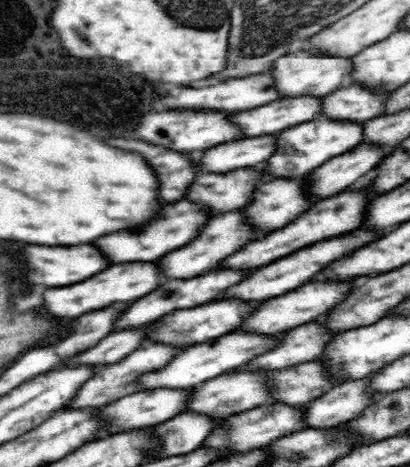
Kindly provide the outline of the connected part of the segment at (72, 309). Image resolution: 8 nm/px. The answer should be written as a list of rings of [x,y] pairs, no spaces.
[[[129,262],[129,264],[117,264],[111,266],[83,282],[71,284],[71,286],[61,286],[61,288],[47,288],[43,292],[45,298],[45,310],[53,316],[67,316],[67,318],[75,318],[81,316],[85,312],[93,312],[93,310],[101,310],[107,304],[113,302],[131,302],[137,300],[145,294],[149,294],[159,282],[157,276],[157,268],[153,268],[153,264],[147,262]]]

